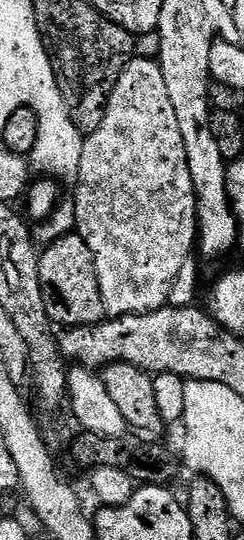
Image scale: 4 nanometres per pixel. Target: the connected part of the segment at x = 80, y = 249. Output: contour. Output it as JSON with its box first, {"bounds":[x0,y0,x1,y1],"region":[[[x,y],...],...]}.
{"bounds":[38,231,107,327],"region":[[[77,231],[65,233],[49,242],[50,246],[41,250],[38,259],[40,271],[40,291],[44,295],[44,307],[51,322],[58,327],[98,325],[107,320],[104,299],[100,295],[100,283],[96,275],[96,263],[88,243]]]}

